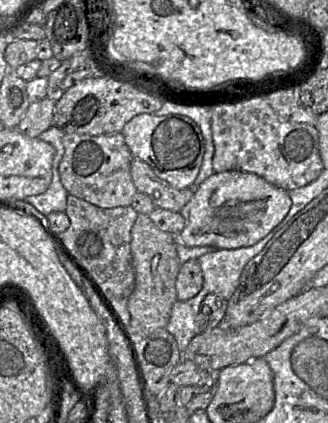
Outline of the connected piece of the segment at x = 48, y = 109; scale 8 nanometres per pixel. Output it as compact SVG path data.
M47 97L30 104L16 129L28 137L39 137L42 132L53 125L55 105L56 101Z

